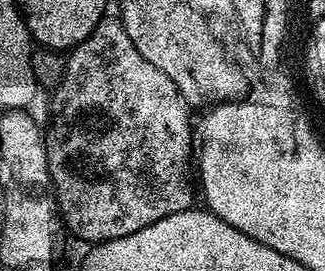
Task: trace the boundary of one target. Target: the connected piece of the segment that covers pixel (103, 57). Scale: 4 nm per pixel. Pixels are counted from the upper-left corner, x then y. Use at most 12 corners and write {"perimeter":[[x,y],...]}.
{"perimeter":[[104,16],[45,129],[62,224],[192,208],[188,106]]}

